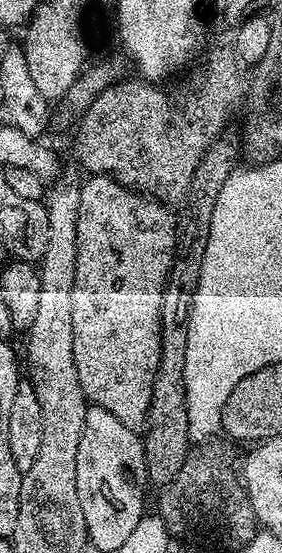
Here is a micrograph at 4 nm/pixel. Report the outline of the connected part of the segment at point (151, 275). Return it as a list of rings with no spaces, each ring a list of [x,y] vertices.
[[[91,175],[86,178],[79,192],[79,210],[77,211],[77,253],[76,279],[73,283],[73,363],[77,367],[77,379],[83,393],[91,405],[110,411],[115,418],[121,419],[125,427],[139,431],[147,424],[149,403],[153,399],[153,385],[157,379],[157,369],[161,363],[162,345],[162,295],[166,289],[167,277],[175,261],[176,214],[170,213],[164,202],[157,201],[136,190],[128,189],[111,175]]]

